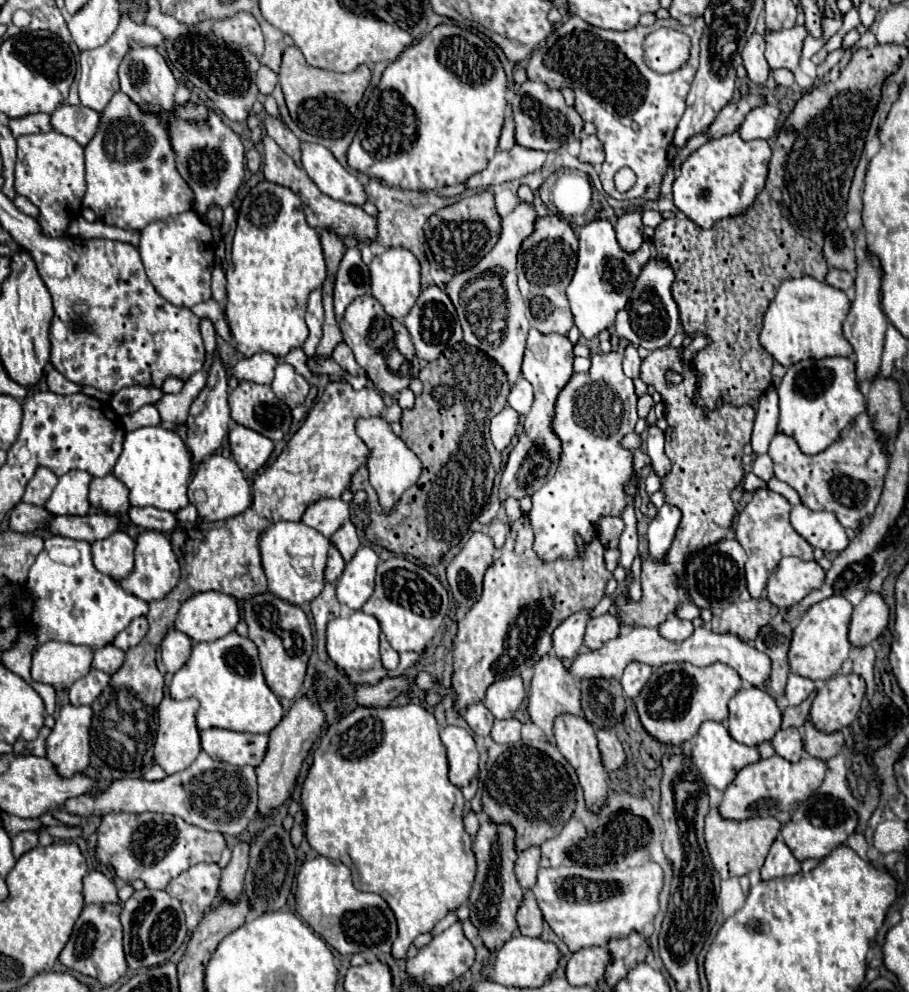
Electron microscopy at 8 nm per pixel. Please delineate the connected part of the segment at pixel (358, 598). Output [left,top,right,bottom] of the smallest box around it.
[338,547,378,609]

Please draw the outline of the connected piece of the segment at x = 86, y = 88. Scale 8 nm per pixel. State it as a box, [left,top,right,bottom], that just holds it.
[78,17,162,113]

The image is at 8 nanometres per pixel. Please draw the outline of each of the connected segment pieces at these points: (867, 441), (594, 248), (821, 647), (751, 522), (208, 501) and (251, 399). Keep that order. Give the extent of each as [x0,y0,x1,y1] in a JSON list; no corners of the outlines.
[[768,413,890,529],[566,219,652,339],[788,595,852,681],[736,489,814,597],[188,453,252,521],[228,381,290,441]]

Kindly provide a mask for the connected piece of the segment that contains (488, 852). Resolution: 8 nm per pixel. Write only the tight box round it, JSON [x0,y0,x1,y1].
[470,817,522,951]

